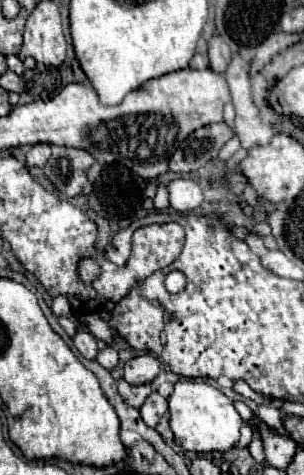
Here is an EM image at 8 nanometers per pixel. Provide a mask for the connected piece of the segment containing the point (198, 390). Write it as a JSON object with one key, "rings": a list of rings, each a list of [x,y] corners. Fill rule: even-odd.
{"rings":[[[185,379],[175,383],[175,391],[169,397],[169,415],[175,443],[185,451],[227,451],[239,441],[239,429],[243,421],[233,401],[201,379]]]}

